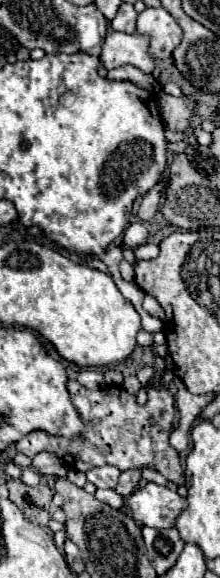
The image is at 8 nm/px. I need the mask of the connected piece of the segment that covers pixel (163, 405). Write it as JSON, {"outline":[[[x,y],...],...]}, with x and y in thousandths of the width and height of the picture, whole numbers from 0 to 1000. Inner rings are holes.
{"outline":[[[345,656],[300,659],[300,673],[327,694],[391,694],[382,704],[345,704],[373,718],[382,746],[364,756],[245,756],[227,749],[145,746],[73,763],[73,780],[127,791],[155,791],[182,780],[218,780],[264,787],[291,798],[318,798],[318,811],[405,815],[455,804],[518,804],[545,815],[618,811],[618,808],[691,808],[727,815],[764,832],[800,839],[836,839],[836,818],[818,822],[818,794],[809,784],[773,773],[764,756],[791,728],[791,687],[764,673],[673,673],[673,697],[645,704],[618,697],[618,687],[591,683],[564,670],[500,666],[482,673],[382,673]],[[682,721],[700,721],[700,735],[682,735]]]}

